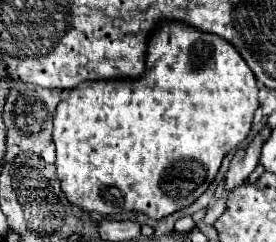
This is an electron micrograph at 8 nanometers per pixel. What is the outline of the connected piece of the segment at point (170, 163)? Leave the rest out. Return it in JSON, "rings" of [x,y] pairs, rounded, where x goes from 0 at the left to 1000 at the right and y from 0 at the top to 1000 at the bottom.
{"rings":[[[616,87],[616,95],[580,95],[565,103],[565,128],[536,161],[536,211],[529,211],[529,302],[493,318],[493,326],[384,326],[384,335],[312,335],[304,351],[275,360],[254,376],[246,409],[210,426],[203,475],[192,488],[188,566],[203,599],[203,698],[210,698],[210,740],[225,756],[225,789],[239,798],[239,822],[268,847],[283,847],[304,872],[348,872],[370,888],[428,888],[449,872],[500,872],[536,888],[543,905],[587,905],[659,855],[681,855],[703,839],[775,748],[804,657],[833,616],[870,599],[913,517],[920,459],[935,450],[935,351],[920,326],[920,302],[891,269],[891,252],[862,227],[862,211],[804,153],[754,136],[754,128],[717,128],[710,112],[688,112],[652,87]]]}

